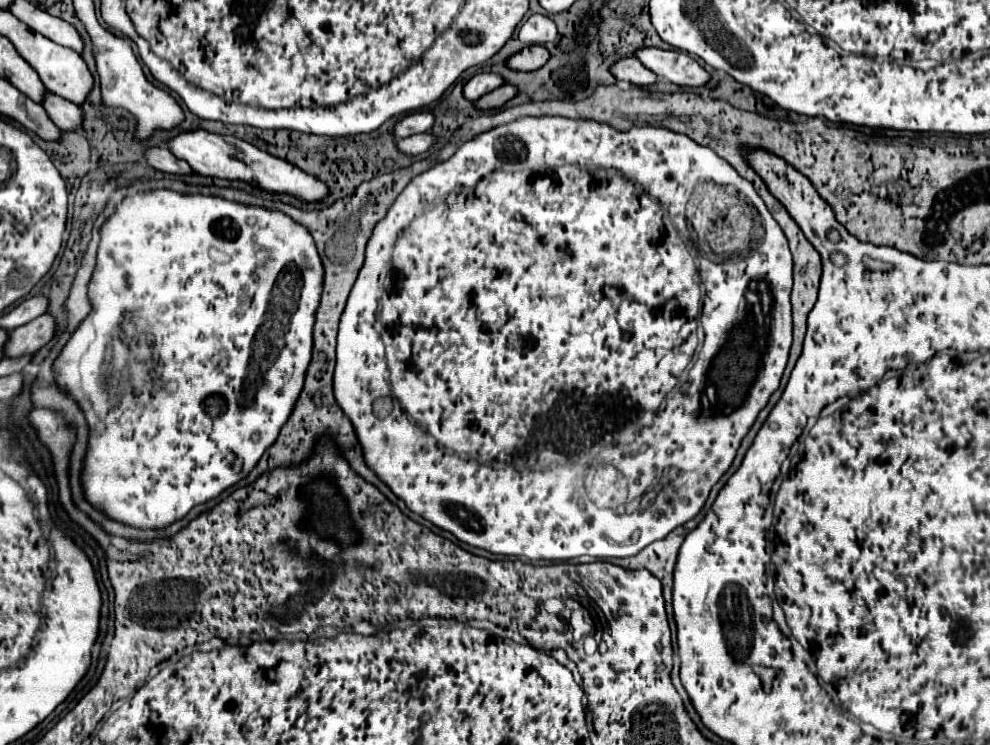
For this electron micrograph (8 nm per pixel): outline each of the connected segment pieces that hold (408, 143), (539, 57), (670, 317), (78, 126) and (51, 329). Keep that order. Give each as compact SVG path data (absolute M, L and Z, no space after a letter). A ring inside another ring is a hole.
M419 133L419 135L399 141L399 149L407 155L419 155L419 153L425 153L435 143L437 143L437 137L433 133Z
M531 45L519 51L517 55L513 55L507 61L507 65L515 71L535 71L535 69L541 69L547 61L549 61L549 51L541 45Z
M521 117L513 123L499 125L487 133L477 135L475 139L463 143L449 161L437 163L429 171L415 177L397 197L393 207L389 207L383 223L375 227L373 237L367 243L365 263L351 289L339 323L335 399L339 407L345 409L345 415L353 419L353 427L357 427L361 447L365 447L365 461L369 467L377 471L377 475L399 499L405 501L413 513L431 521L439 529L453 533L459 541L487 549L491 553L525 559L567 561L581 555L631 557L645 549L649 543L667 537L667 533L687 523L701 511L711 487L733 463L743 437L753 425L753 419L757 419L761 407L765 407L769 397L777 391L791 349L791 271L793 259L787 239L777 221L767 211L763 199L755 193L753 185L739 177L737 171L733 171L733 167L729 167L721 157L717 157L707 147L693 143L687 135L659 127L633 127L629 131L615 131L613 127L597 121L573 121L565 117ZM701 181L733 185L739 193L745 193L751 199L765 227L765 237L757 253L737 263L713 263L701 257L697 271L683 239L679 237L679 231L673 233L671 227L667 231L665 225L671 225L671 217L685 217L685 205L695 189L695 183ZM701 283L705 287L703 303L699 291ZM701 307L705 343L695 365L685 371L697 349L697 317ZM379 355L383 355L385 365L389 367L387 379L381 379ZM381 395L391 395L395 401L393 413L385 419L377 419L373 415L373 401ZM599 463L613 465L627 479L627 501L613 509L599 509L585 497L585 469Z
M47 93L45 101L43 101L45 111L49 113L49 117L53 119L53 123L57 123L57 127L65 133L69 131L83 131L83 111L79 105L69 103L65 99L61 99L59 95Z
M45 313L17 329L11 331L11 339L5 345L7 357L19 357L19 355L33 355L41 347L45 347L57 331L57 323L53 315Z

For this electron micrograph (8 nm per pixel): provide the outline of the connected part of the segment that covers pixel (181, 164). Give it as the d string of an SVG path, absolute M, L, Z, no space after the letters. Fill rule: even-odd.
M149 149L147 155L145 155L147 163L163 173L171 173L171 175L191 175L193 169L189 167L187 161L183 159L177 159L169 149Z

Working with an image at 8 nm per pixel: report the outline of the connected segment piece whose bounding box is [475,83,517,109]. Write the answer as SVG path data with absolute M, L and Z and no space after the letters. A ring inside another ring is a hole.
M505 83L503 87L499 87L497 91L491 91L489 95L483 95L479 101L475 101L475 105L479 109L497 109L501 105L505 105L507 101L511 101L517 95L517 87Z

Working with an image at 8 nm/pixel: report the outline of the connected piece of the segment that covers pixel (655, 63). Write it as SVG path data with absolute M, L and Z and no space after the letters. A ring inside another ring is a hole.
M641 49L637 59L645 63L655 75L669 79L679 87L703 87L709 83L711 75L687 53L663 51L663 49Z

